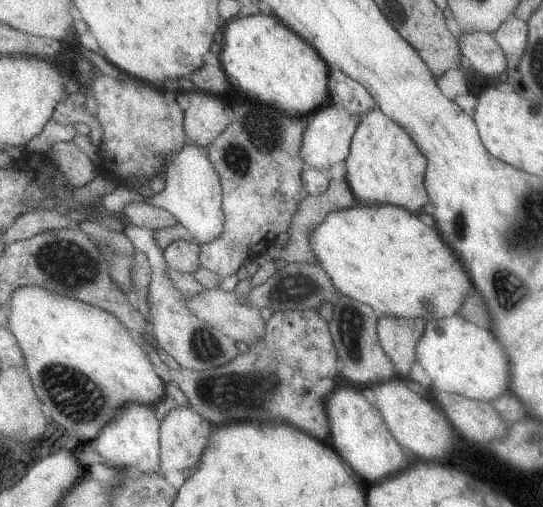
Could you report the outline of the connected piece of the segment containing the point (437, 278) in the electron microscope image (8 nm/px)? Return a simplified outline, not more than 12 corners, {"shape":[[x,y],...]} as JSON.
{"shape":[[392,204],[332,212],[310,246],[338,292],[426,322],[472,292],[438,230]]}

